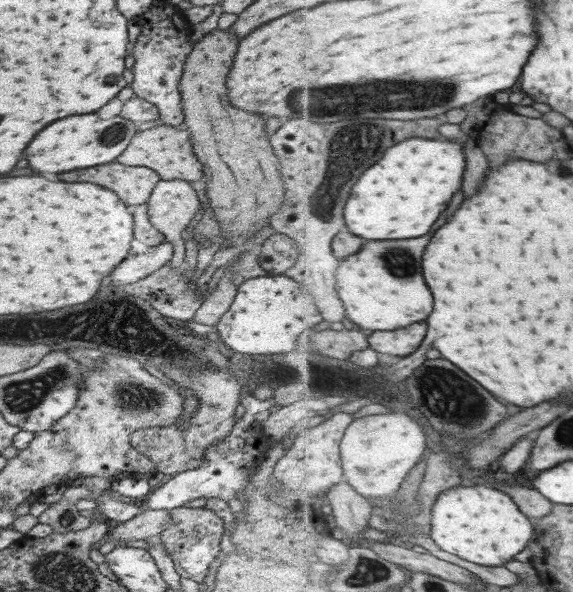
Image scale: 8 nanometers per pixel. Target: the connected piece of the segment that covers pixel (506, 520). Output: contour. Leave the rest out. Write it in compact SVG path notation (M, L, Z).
M457 486L439 496L431 510L431 531L433 540L440 548L445 548L451 554L459 554L469 562L483 566L503 566L515 560L519 552L525 550L525 546L533 538L533 524L531 520L519 510L519 506L513 502L513 498L497 488L491 486Z

